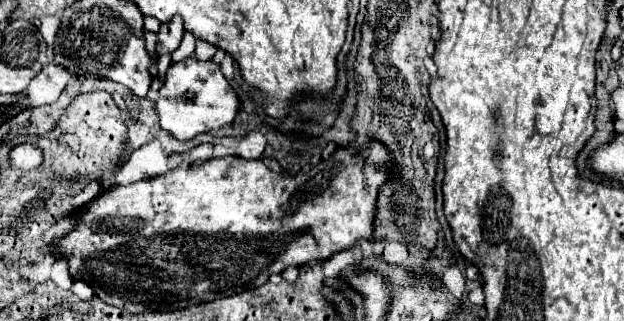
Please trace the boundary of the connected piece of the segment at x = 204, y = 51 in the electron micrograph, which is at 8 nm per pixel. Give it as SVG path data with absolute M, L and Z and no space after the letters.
M199 40L197 42L197 48L195 48L195 54L197 54L197 60L211 60L213 54L217 52L217 46L215 44L205 44L205 40Z

